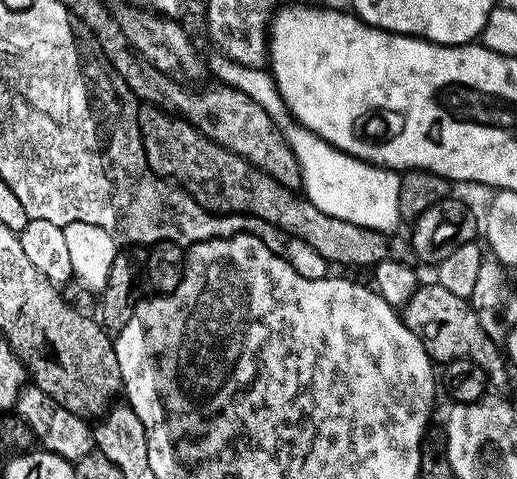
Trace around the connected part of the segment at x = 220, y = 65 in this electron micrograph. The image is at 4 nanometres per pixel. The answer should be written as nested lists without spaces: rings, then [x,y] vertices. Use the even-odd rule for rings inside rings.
[[[213,52],[213,55],[207,58],[207,70],[210,75],[213,74],[216,77],[214,79],[218,83],[233,87],[243,92],[245,96],[251,97],[251,100],[259,104],[272,117],[276,127],[295,152],[296,160],[300,164],[302,191],[308,201],[315,204],[315,208],[319,208],[321,212],[329,216],[336,216],[341,220],[348,220],[353,224],[359,224],[360,227],[375,231],[392,233],[399,228],[397,226],[401,222],[398,217],[381,218],[387,210],[386,206],[389,210],[396,210],[399,206],[401,177],[396,171],[360,161],[334,148],[317,134],[311,133],[305,126],[297,124],[277,90],[277,83],[266,69],[239,65],[224,54]]]

